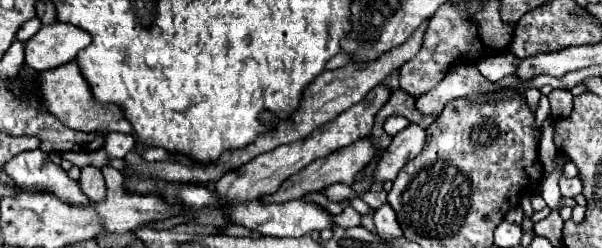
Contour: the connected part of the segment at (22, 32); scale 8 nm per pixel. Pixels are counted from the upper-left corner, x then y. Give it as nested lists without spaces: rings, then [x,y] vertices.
[[[34,17],[34,19],[30,19],[30,21],[26,21],[20,29],[18,29],[18,35],[16,35],[16,39],[18,41],[22,41],[22,43],[26,43],[38,29],[40,29],[42,25],[40,25],[40,21]]]

